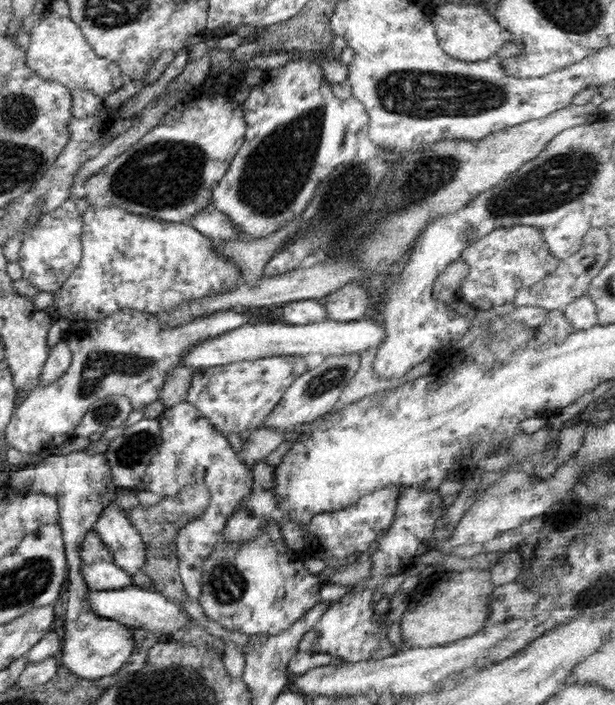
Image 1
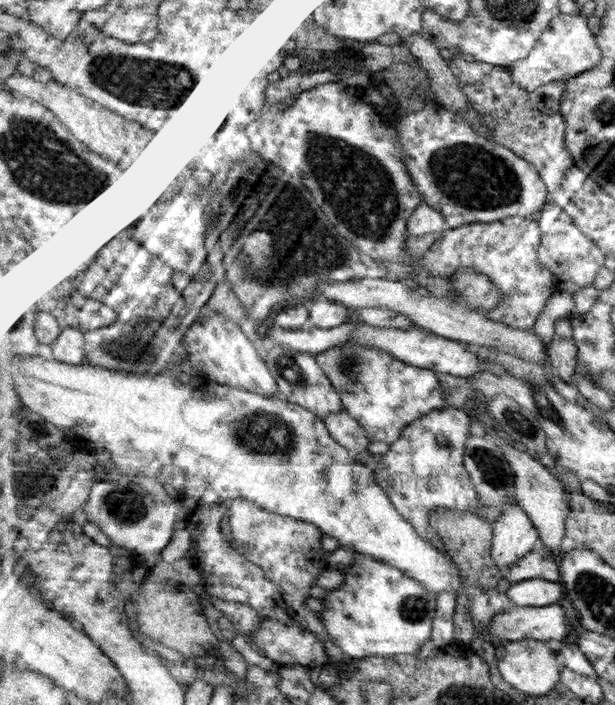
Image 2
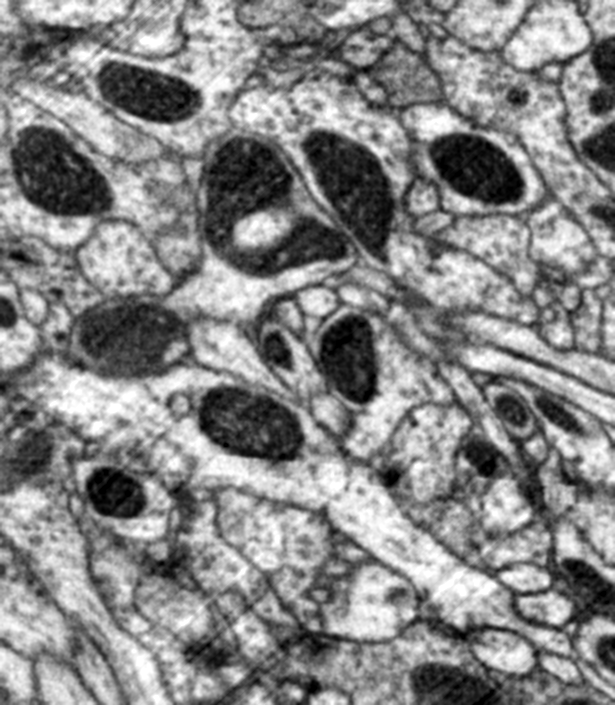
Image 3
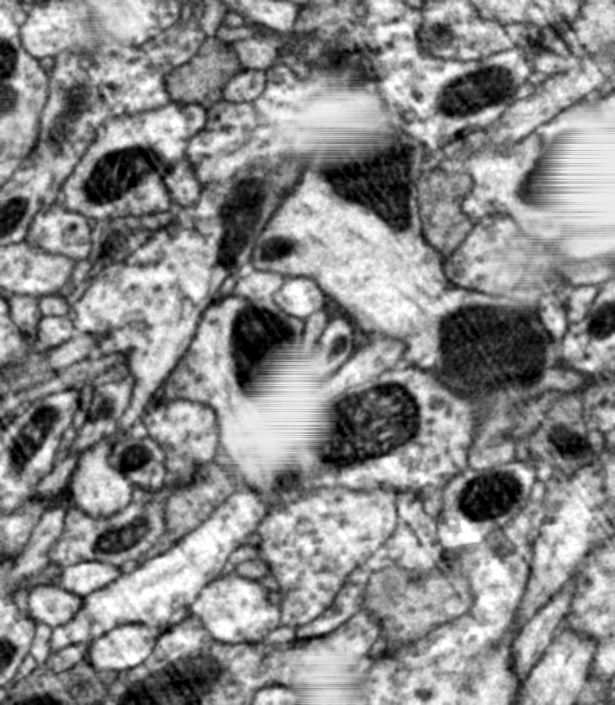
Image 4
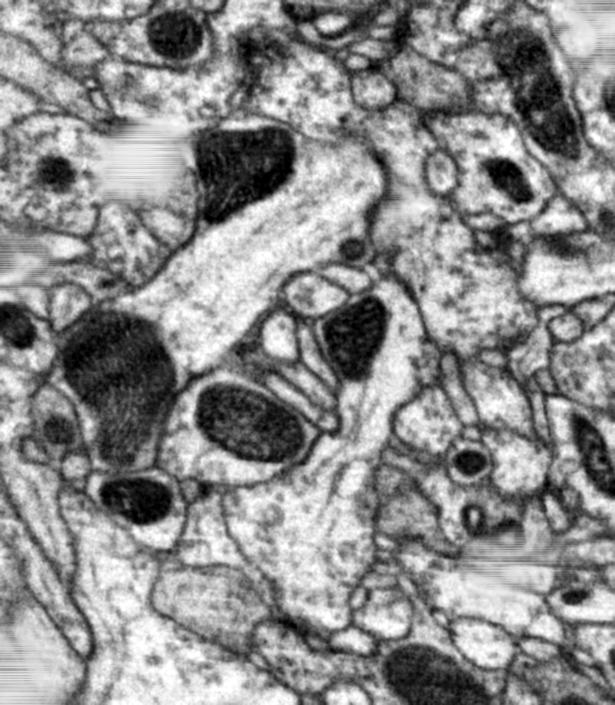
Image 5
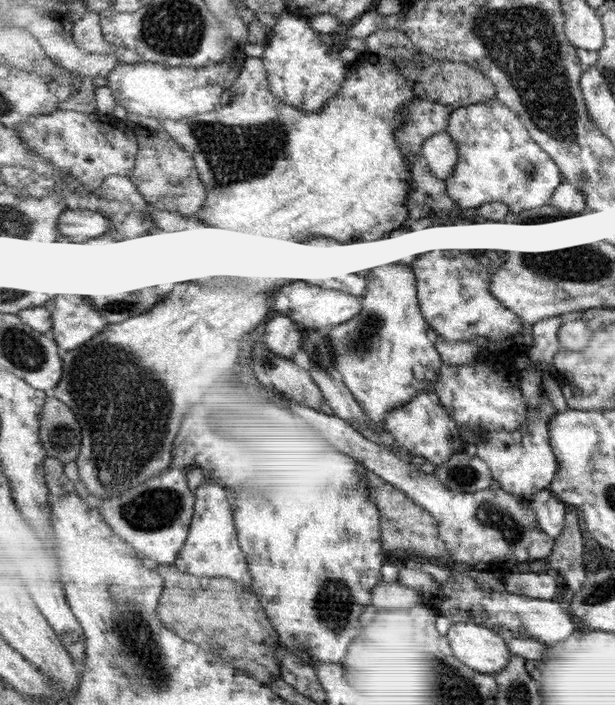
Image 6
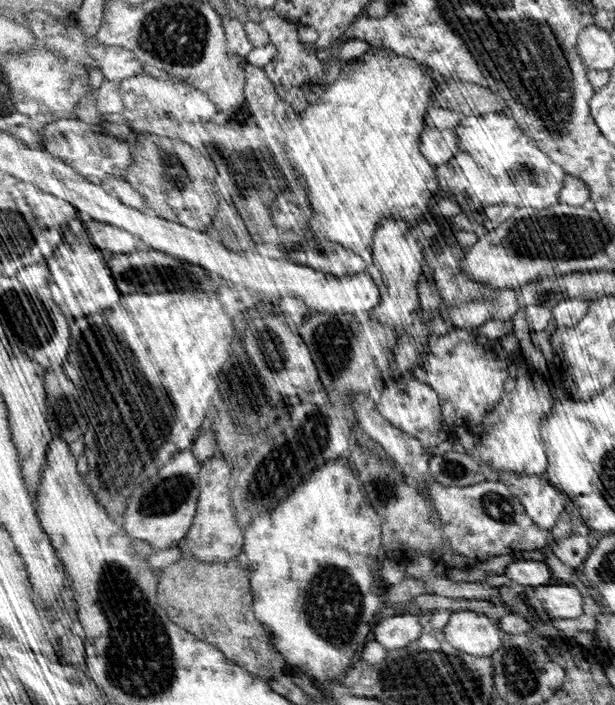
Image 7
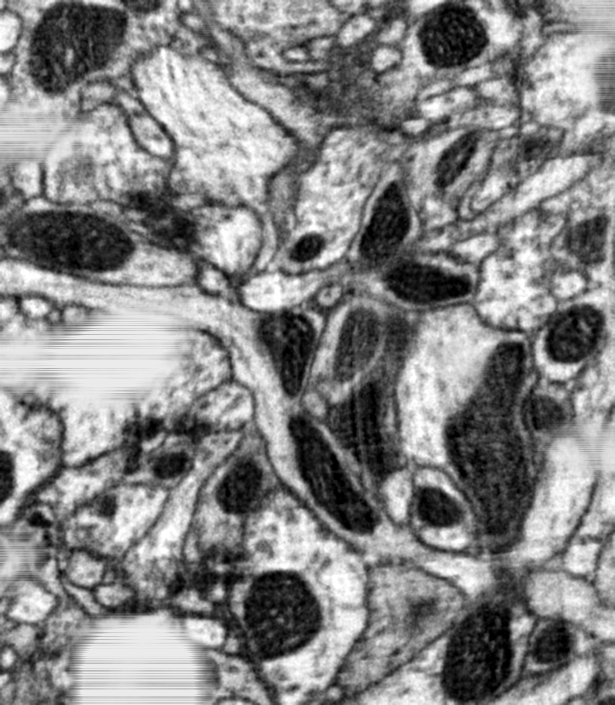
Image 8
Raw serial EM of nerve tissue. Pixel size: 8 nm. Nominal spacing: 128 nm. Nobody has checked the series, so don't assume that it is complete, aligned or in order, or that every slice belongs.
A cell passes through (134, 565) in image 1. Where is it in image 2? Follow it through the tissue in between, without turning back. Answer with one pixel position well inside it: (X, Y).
(515, 536)

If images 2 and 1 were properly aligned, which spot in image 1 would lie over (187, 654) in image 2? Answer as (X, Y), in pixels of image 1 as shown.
(419, 647)

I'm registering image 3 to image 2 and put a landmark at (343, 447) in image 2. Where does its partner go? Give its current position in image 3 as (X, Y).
(340, 444)

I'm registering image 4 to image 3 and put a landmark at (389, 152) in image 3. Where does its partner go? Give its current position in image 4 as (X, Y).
(225, 152)

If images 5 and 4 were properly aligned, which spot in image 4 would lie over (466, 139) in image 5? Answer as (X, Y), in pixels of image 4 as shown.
(148, 139)

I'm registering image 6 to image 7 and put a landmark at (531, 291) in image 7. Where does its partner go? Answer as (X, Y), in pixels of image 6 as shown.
(538, 315)

